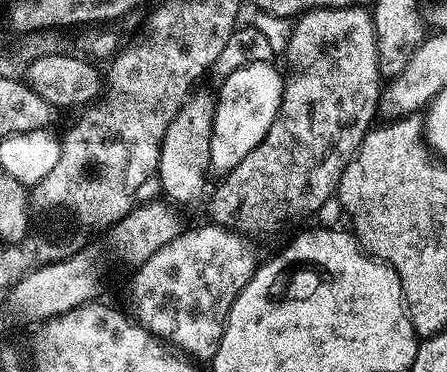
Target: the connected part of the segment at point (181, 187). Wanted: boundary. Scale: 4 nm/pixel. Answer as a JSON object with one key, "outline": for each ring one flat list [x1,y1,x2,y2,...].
{"outline":[[193,90,171,126,167,126,167,134,163,134,155,176,158,181,161,179,162,190,173,200,193,200,205,184,205,171,211,168,211,130,216,109,217,97,212,91]]}

